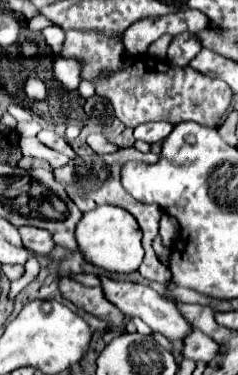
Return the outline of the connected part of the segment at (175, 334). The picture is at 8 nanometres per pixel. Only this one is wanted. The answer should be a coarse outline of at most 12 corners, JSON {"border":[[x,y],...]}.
{"border":[[98,275],[124,315],[182,343],[192,331],[170,299],[144,283]]}

